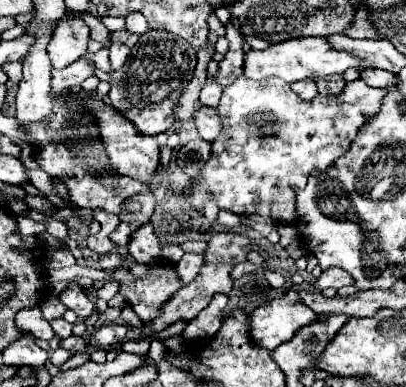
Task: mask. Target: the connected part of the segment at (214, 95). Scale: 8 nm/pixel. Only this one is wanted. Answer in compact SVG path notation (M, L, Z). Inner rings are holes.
M210 81L200 91L200 103L206 107L216 107L220 103L220 95L222 95L222 87L216 81Z

